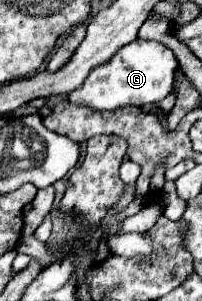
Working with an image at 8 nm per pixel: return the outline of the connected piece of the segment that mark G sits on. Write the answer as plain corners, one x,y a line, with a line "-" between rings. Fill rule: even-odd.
134,40
120,48
108,64
92,70
82,88
68,94
74,104
86,104
94,110
116,110
120,106
158,104
172,92
178,60
170,48
152,40

